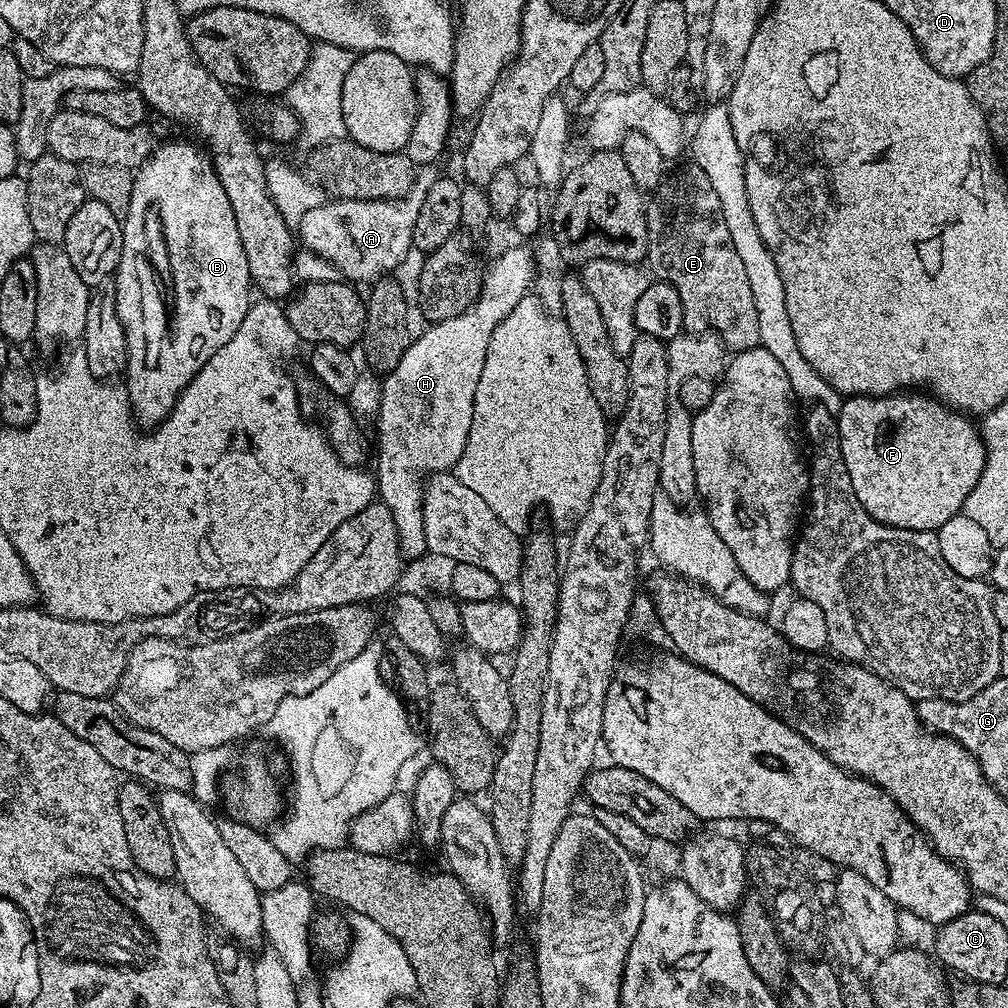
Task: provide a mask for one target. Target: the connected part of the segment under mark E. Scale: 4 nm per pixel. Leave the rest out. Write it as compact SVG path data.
M692 162L689 163L689 168L678 169L676 176L665 175L662 187L658 194L651 197L646 211L651 255L661 255L660 268L668 272L664 273L668 283L676 287L682 298L683 331L688 334L712 333L732 354L761 347L758 334L758 306L754 306L754 293L750 291L746 265L743 264L738 250L734 250L726 218L722 218L722 202L718 202L718 193L714 191L710 178L706 178L706 173Z

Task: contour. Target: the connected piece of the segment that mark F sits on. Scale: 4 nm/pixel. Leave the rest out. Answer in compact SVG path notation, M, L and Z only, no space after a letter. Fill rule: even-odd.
M893 394L890 396L849 396L840 408L838 419L842 458L846 462L846 470L850 470L850 482L854 482L854 494L858 494L858 502L862 502L864 509L878 522L895 528L909 528L917 534L932 534L943 524L950 522L950 518L961 515L966 498L970 490L974 490L984 465L984 442L980 438L977 425L967 415L949 410L939 400L929 398L924 394Z

